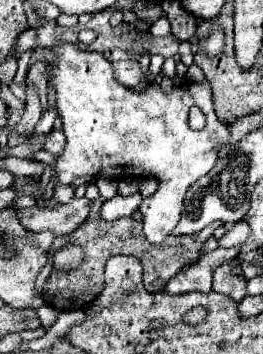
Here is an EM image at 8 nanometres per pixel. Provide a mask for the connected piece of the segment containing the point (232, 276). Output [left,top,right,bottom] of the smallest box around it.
[212,260,246,302]

